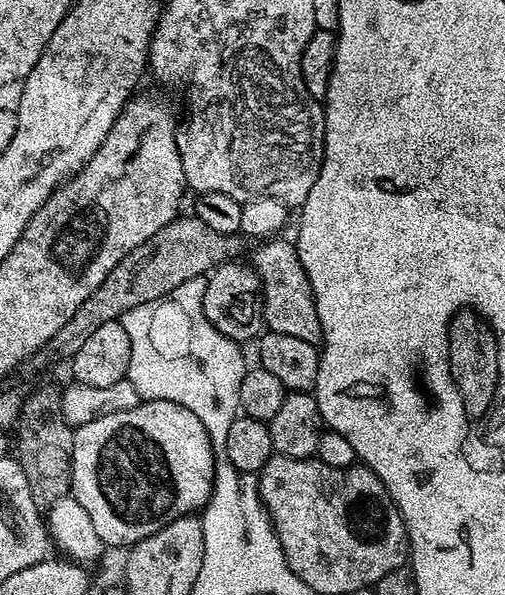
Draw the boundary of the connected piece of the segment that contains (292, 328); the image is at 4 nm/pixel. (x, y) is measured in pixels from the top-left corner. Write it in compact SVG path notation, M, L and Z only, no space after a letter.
M276 236L265 241L256 250L256 255L250 260L250 266L255 270L261 280L263 290L263 325L271 332L282 332L282 336L294 336L298 340L319 343L323 339L324 333L318 320L316 311L316 301L312 299L312 289L310 280L302 268L302 260L296 251L295 241L284 239L284 236Z

